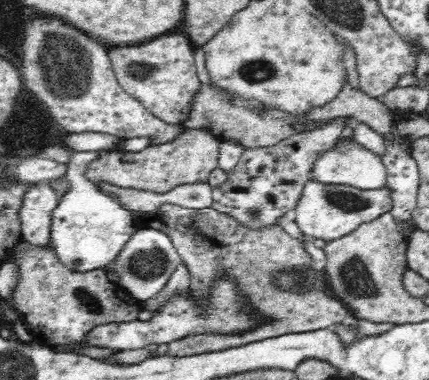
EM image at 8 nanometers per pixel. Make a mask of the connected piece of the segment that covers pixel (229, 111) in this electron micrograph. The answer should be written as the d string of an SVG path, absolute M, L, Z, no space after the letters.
M346 80L346 84L342 84L342 90L340 90L338 98L326 102L324 106L312 106L304 114L290 114L290 112L284 112L276 106L264 106L254 98L246 100L246 98L240 98L240 96L232 94L230 90L224 90L216 84L202 82L200 90L194 94L194 98L190 102L190 114L184 122L184 126L188 130L208 130L214 138L218 138L218 142L234 140L244 150L252 150L252 148L278 146L278 142L300 134L300 128L296 128L296 126L302 124L302 122L326 124L334 118L344 118L344 116L352 118L354 122L364 122L366 126L376 130L380 136L394 142L392 118L396 118L396 112L392 112L380 98L372 98L372 96L364 94L362 90L354 88L348 80Z

